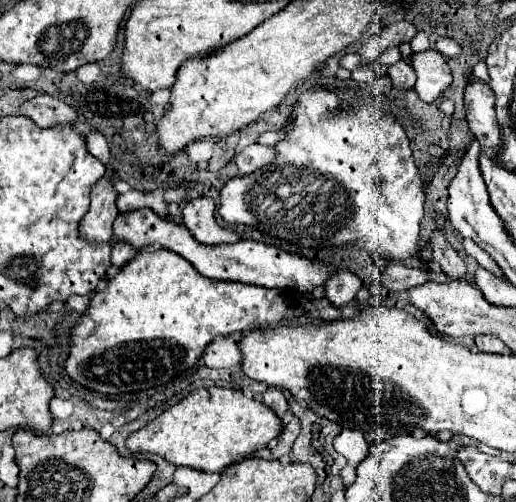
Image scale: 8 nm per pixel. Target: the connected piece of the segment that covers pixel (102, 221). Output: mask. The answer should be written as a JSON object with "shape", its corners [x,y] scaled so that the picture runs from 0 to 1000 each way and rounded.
{"shape":[[[207,337],[207,349],[180,369],[172,424],[153,444],[153,472],[161,480],[192,484],[192,480],[211,480],[219,468],[215,448],[231,428],[231,420],[223,412],[227,384],[211,365],[211,345],[215,337]]]}

